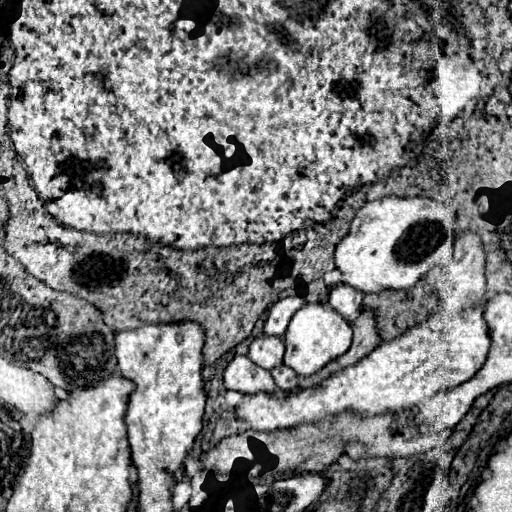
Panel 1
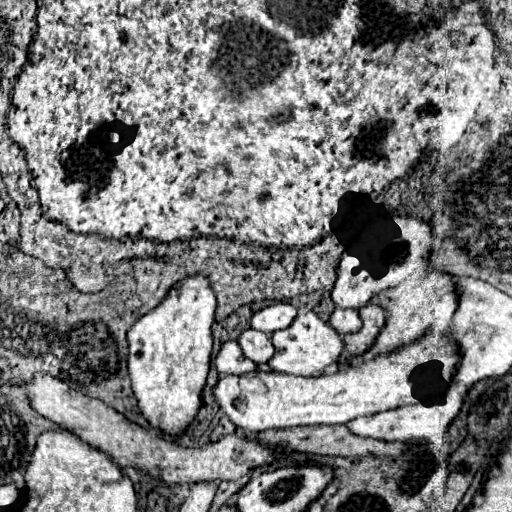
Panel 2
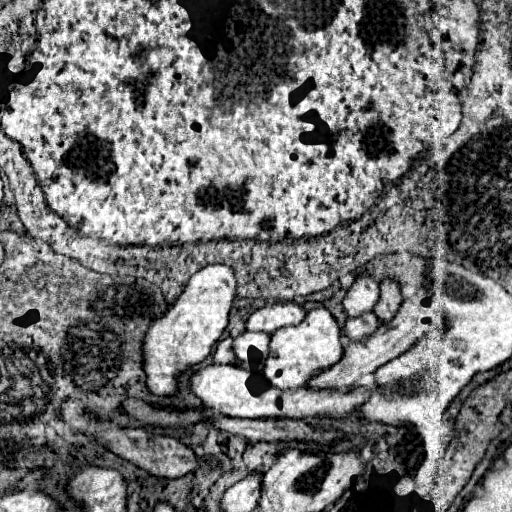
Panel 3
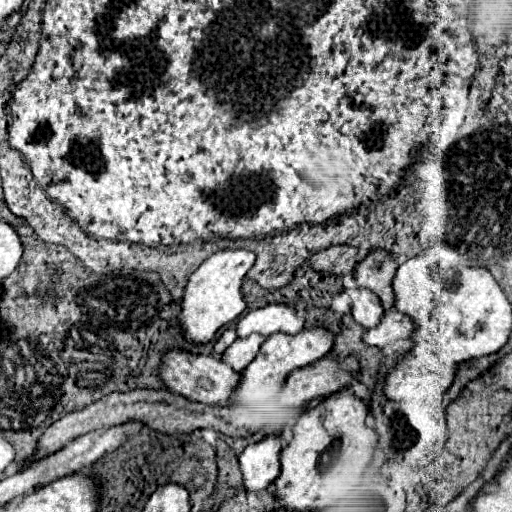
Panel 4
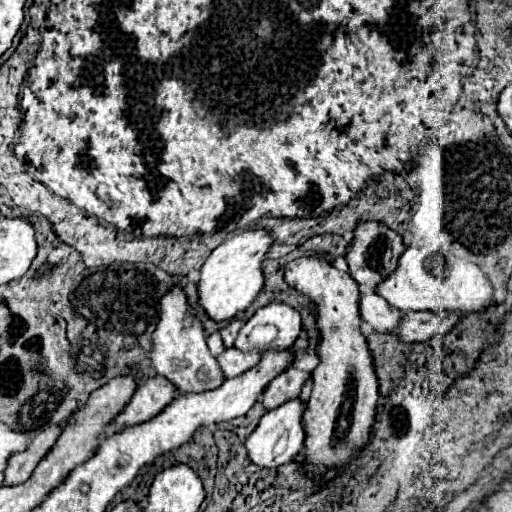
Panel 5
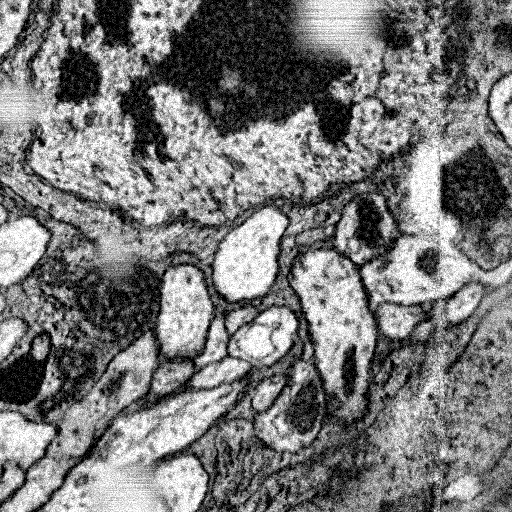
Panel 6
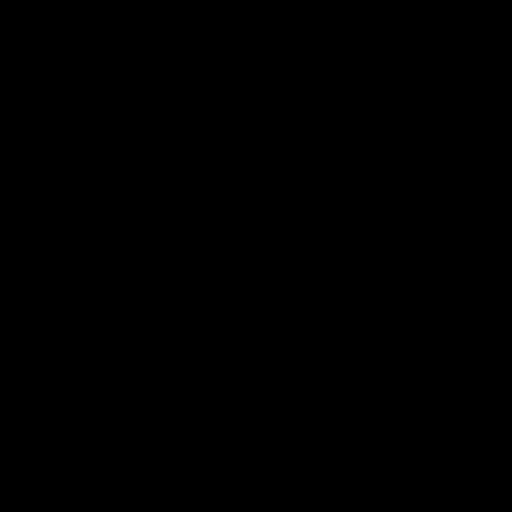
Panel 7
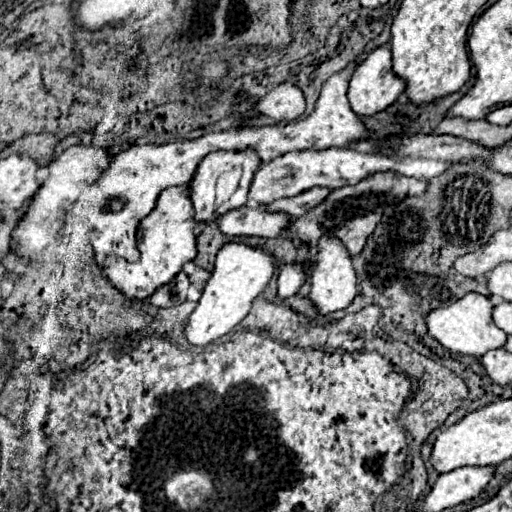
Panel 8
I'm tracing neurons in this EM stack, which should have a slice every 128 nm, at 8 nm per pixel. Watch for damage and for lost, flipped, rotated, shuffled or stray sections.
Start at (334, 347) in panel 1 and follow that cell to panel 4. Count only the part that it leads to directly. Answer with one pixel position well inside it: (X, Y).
(263, 379)

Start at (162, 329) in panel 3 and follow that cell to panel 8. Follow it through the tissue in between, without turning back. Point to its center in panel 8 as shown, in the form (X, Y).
(241, 271)

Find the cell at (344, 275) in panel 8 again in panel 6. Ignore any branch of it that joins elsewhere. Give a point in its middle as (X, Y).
(186, 311)

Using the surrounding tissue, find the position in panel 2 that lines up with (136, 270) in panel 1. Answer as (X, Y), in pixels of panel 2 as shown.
(135, 263)

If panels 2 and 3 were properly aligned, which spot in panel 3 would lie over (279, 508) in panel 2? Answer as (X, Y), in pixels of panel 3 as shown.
(291, 508)

